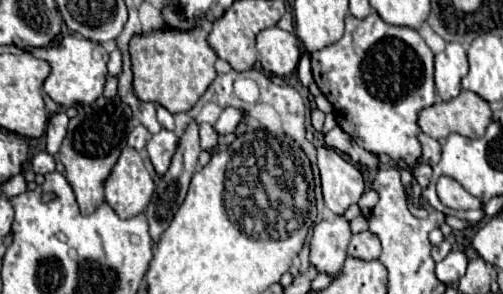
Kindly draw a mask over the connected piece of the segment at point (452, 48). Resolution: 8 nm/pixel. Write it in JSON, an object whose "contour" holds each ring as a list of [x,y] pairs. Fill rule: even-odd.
{"contour":[[[449,42],[443,52],[435,54],[435,88],[443,100],[461,92],[461,80],[467,74],[467,54],[459,42]]]}

